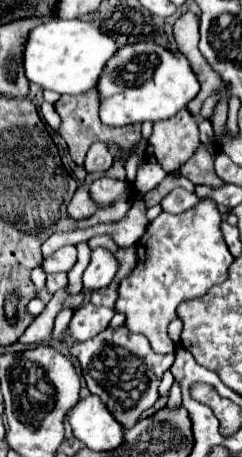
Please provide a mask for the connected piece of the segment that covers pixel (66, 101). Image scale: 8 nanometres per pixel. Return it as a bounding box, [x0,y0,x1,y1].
[56,89,142,181]

